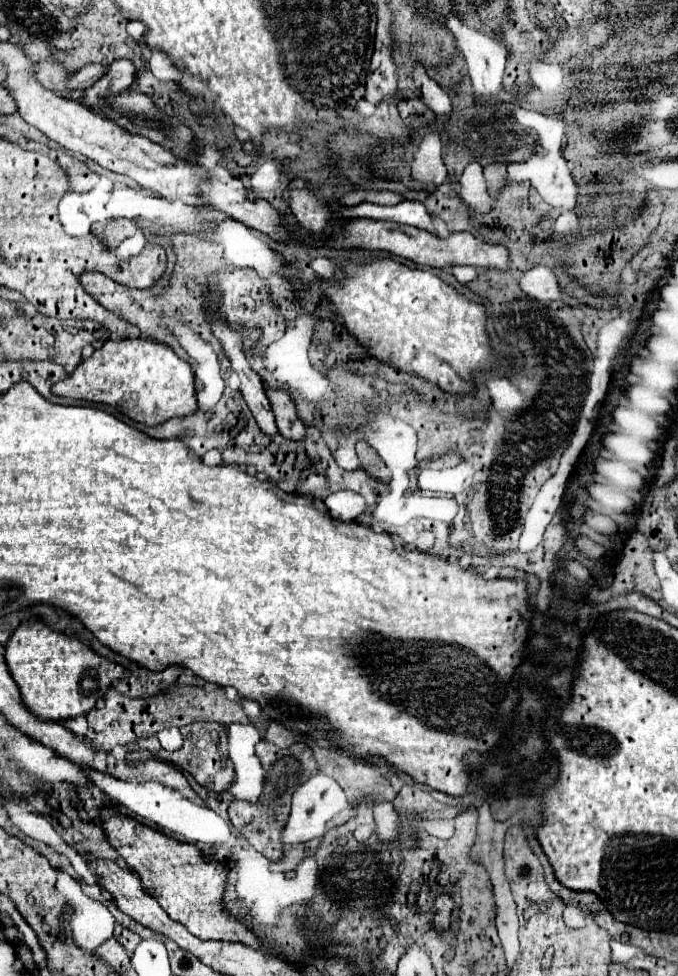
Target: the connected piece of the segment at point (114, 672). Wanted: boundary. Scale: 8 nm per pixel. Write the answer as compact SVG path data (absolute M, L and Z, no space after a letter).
M31 619L17 627L7 643L5 663L19 685L27 709L33 715L51 721L63 721L67 717L89 713L113 681L127 675L125 667L99 657L91 647L83 645L75 637L53 631L39 619Z

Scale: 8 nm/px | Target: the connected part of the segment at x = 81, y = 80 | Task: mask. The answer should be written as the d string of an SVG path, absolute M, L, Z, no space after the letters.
M85 65L83 69L79 69L79 73L75 75L75 79L71 81L69 91L85 91L87 87L91 87L95 81L99 81L109 69L105 65Z

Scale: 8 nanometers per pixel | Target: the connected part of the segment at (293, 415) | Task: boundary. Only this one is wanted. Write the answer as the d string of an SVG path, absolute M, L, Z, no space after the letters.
M265 385L265 393L271 403L279 433L291 441L303 441L305 439L305 425L297 415L295 401L291 399L291 395L281 389L271 389L267 385Z

